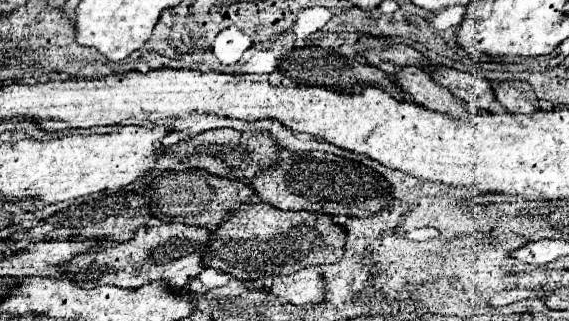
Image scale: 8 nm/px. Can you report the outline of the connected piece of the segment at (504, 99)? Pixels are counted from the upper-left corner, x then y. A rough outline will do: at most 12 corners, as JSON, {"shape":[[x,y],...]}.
{"shape":[[493,81],[507,111],[533,113],[537,97],[525,81]]}

